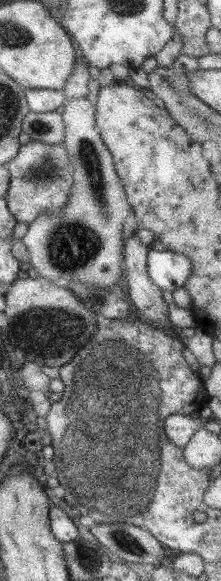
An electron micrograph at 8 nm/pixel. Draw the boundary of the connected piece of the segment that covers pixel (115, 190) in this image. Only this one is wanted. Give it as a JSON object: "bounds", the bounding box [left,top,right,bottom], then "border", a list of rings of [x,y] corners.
{"bounds":[21,97,129,288],"border":[[[74,97],[64,100],[60,116],[64,125],[63,145],[69,156],[73,169],[71,195],[67,203],[59,211],[42,213],[28,224],[25,235],[21,238],[29,256],[30,266],[41,278],[45,278],[59,287],[71,280],[81,283],[95,284],[97,287],[110,288],[119,284],[121,261],[123,261],[123,242],[121,227],[127,219],[129,205],[123,195],[123,185],[119,183],[113,171],[113,158],[106,145],[102,142],[94,122],[94,105],[85,97]]]}

